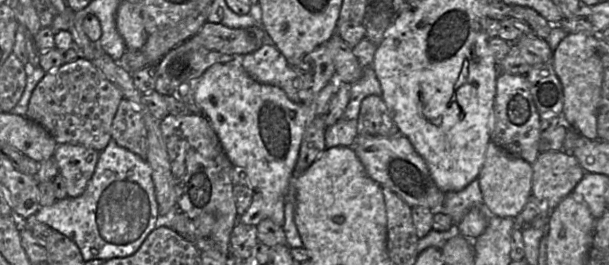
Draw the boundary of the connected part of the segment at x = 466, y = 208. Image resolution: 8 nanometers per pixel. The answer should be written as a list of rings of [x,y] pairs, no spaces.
[[[476,178],[460,191],[445,193],[443,204],[437,210],[449,215],[457,225],[472,208],[479,207],[483,207],[483,198]]]

